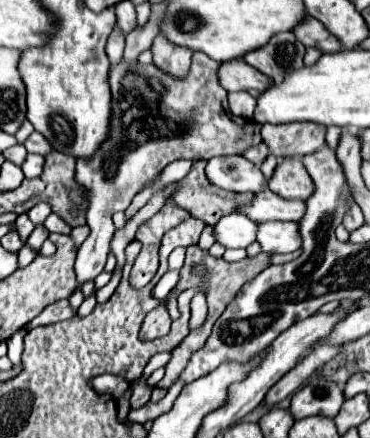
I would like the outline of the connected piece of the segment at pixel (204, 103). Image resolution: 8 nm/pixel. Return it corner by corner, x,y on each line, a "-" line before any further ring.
193,53
193,65
187,75
187,79
171,79
169,75
163,75
155,65
141,65
141,63
125,63
121,61
115,65
109,73
109,85
111,85
111,119
109,119
109,135
101,143
101,147
95,151
91,159
77,159
77,183
81,183
89,197
87,207
87,225
91,229
89,237
83,241
81,249
77,251
75,261
75,273
79,285
83,281
93,281
105,267
109,251
109,243
113,239
116,227
113,225
113,213
123,211
131,205
133,197
151,181
155,179
165,165
169,165
175,159
211,159
215,155
243,155
249,147
255,147
261,143
259,123
245,121
241,117
233,117
229,113
227,105
227,91
217,81
217,67
213,59
209,59
203,53

